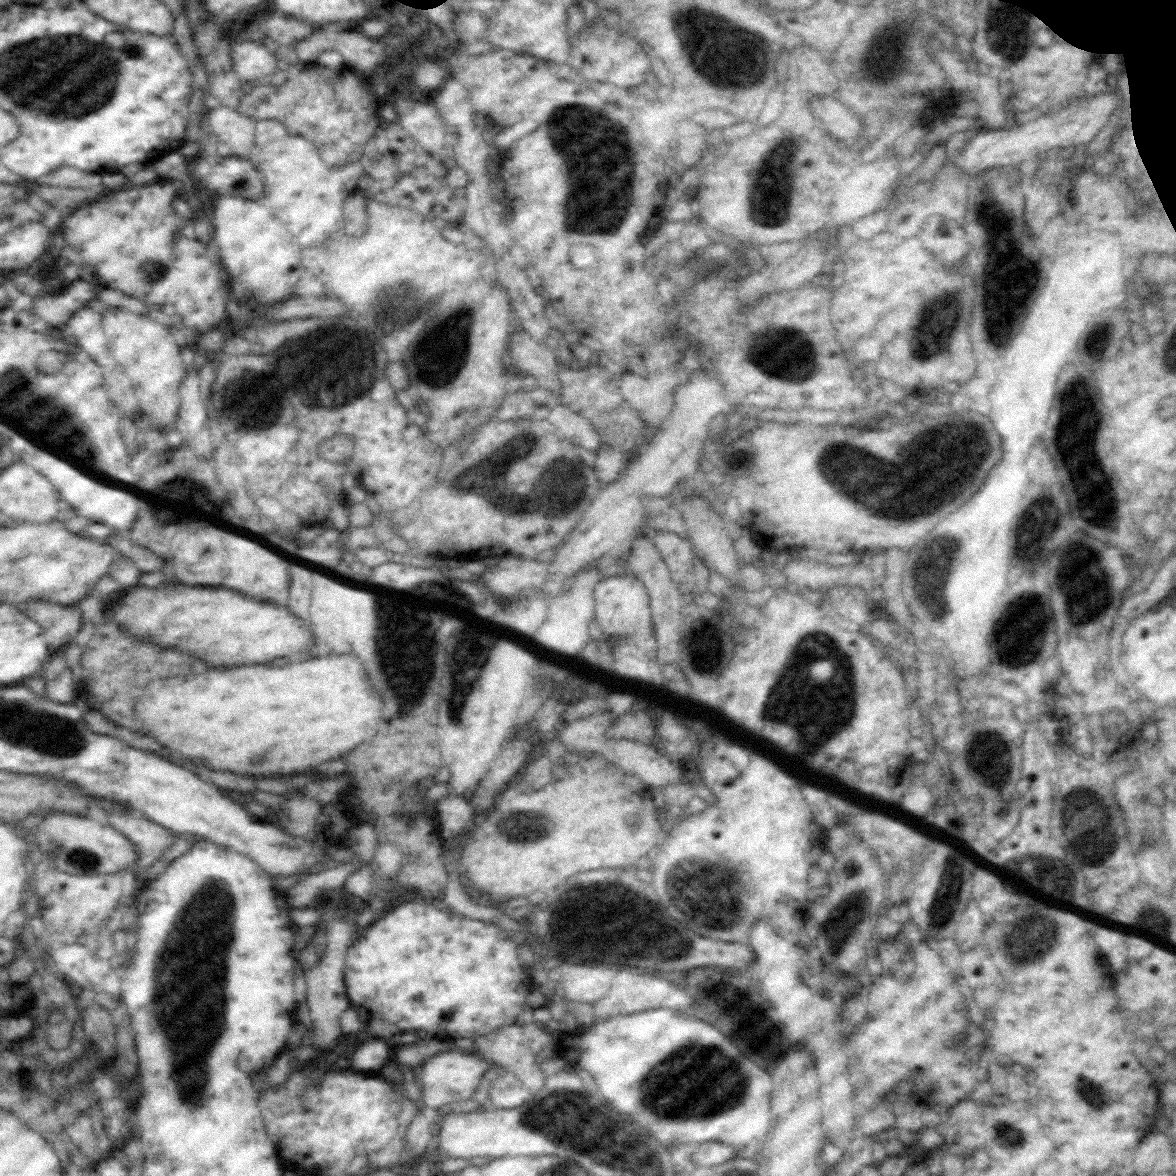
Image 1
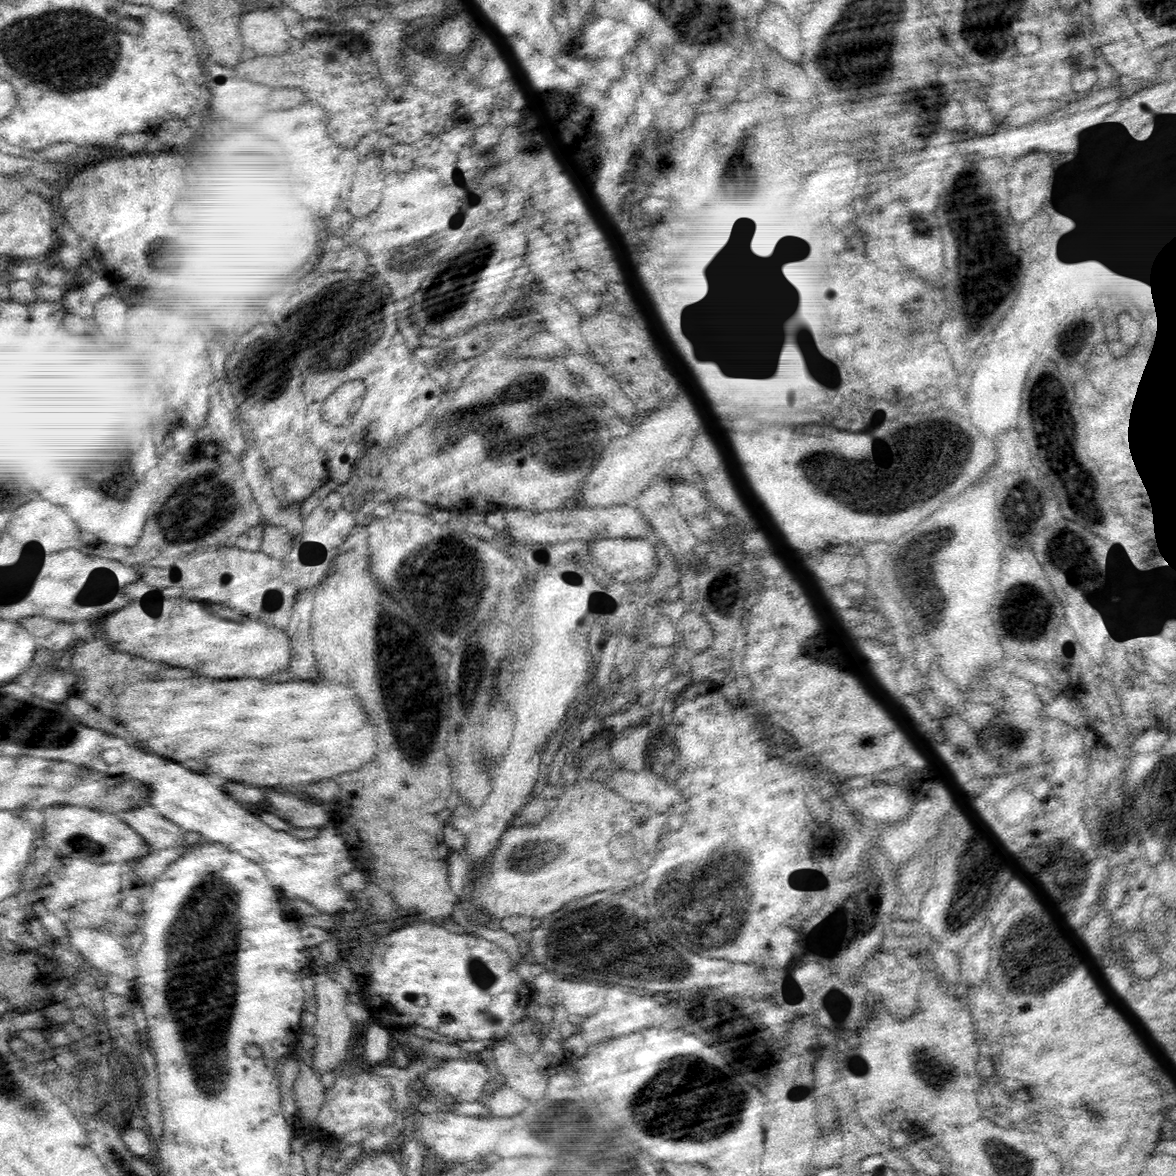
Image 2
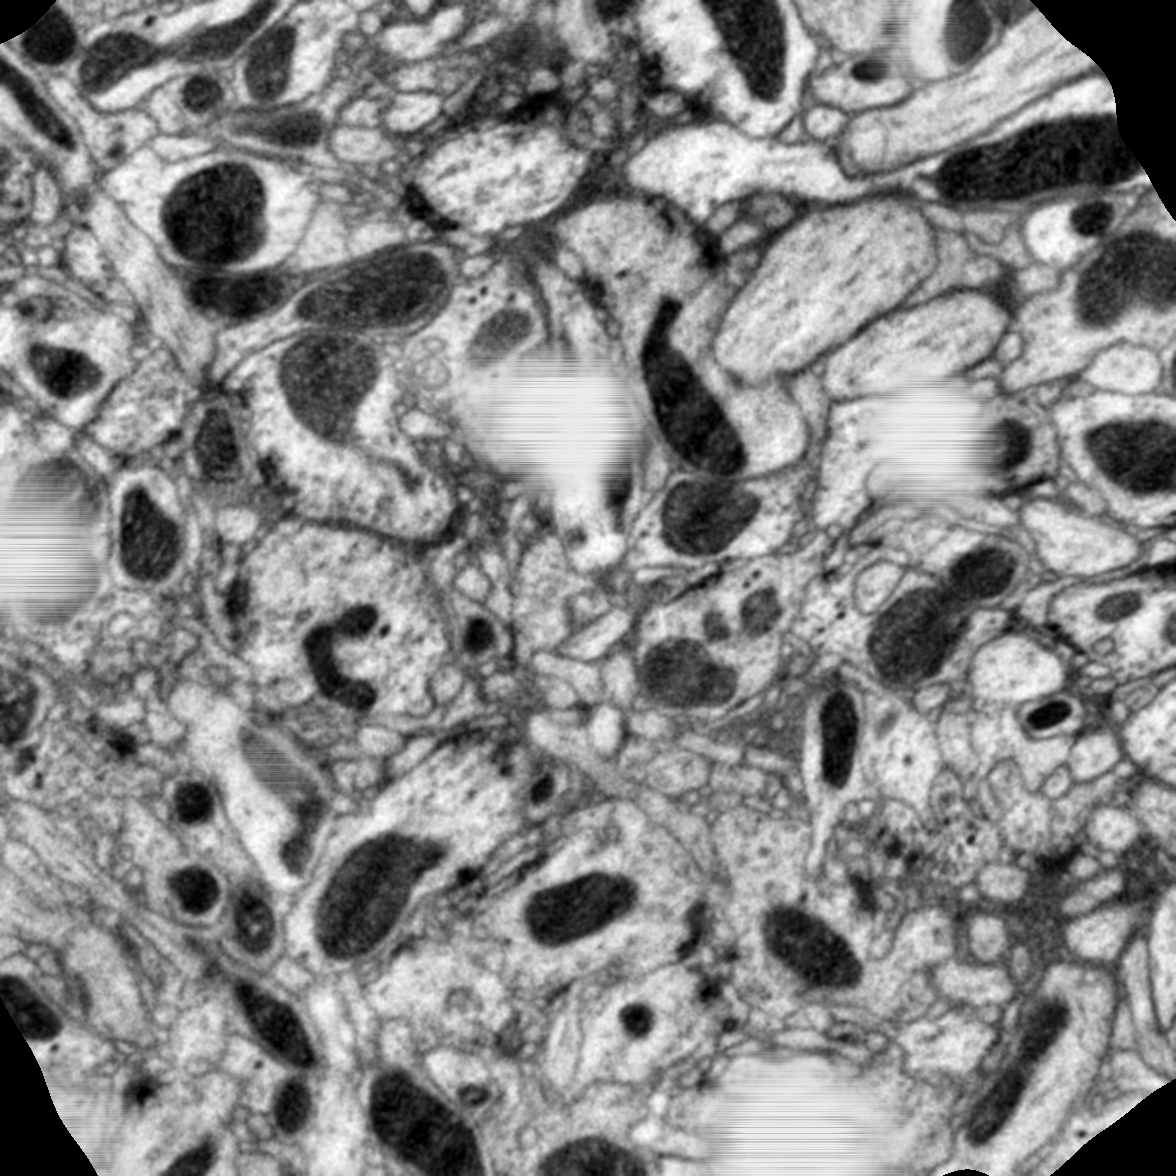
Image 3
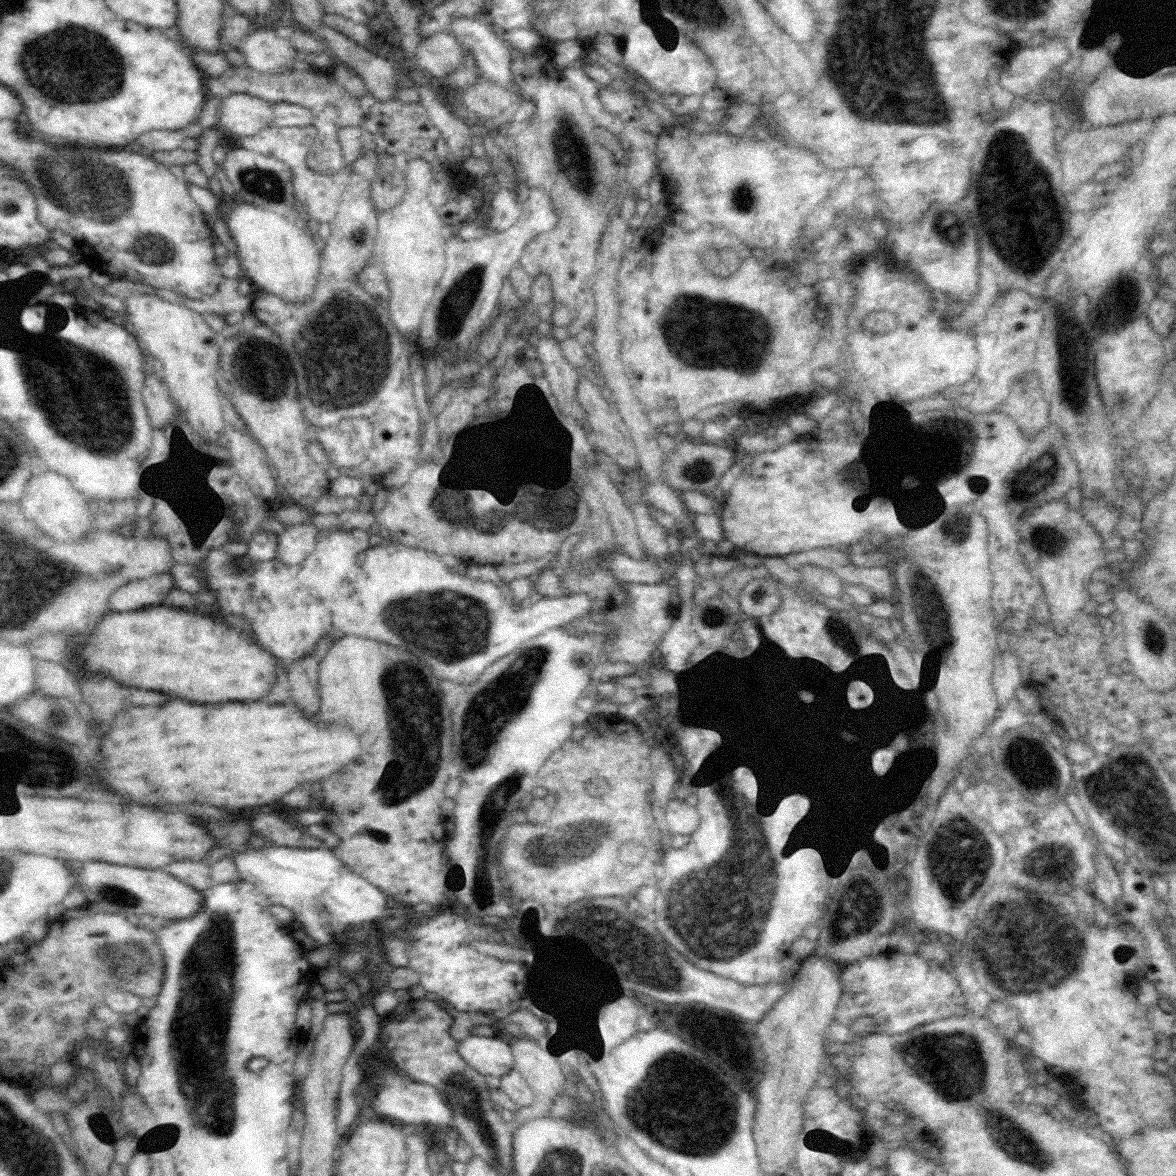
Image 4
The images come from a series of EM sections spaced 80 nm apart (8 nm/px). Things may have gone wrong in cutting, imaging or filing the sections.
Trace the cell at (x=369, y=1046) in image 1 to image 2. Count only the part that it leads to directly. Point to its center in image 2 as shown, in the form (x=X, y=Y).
(x=377, y=1048)

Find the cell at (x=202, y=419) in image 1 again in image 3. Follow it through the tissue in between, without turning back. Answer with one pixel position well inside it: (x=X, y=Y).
(x=978, y=509)

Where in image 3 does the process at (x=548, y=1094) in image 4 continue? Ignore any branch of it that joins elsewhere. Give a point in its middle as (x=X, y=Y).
(x=354, y=144)

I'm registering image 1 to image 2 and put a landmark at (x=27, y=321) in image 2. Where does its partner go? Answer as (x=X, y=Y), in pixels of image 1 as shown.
(x=3, y=326)

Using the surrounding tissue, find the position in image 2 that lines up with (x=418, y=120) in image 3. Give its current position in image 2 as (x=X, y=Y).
(x=472, y=1069)

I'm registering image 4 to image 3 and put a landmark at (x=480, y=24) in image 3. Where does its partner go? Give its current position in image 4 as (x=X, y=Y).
(x=392, y=1088)

